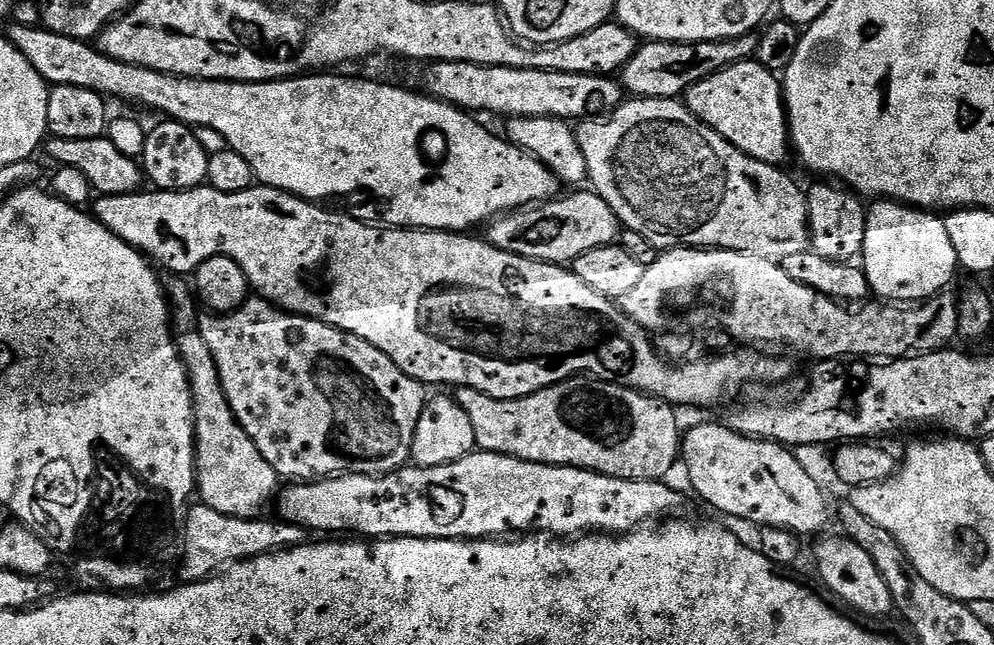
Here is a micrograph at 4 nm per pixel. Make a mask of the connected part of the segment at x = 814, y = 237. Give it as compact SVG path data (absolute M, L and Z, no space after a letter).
M816 182L811 189L807 189L808 197L808 235L810 237L811 251L817 252L822 258L836 260L840 264L846 264L856 259L863 253L866 242L866 222L868 221L868 208L865 201L857 193L847 186L841 186L836 182Z

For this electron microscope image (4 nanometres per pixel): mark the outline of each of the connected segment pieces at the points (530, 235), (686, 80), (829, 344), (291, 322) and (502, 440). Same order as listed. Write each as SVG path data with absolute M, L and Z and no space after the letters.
M584 190L573 191L576 192L573 196L564 194L559 198L545 200L543 204L517 208L515 212L509 212L491 221L487 225L488 243L510 254L561 266L571 265L572 261L578 258L578 254L586 254L586 250L613 243L617 239L616 215L595 191L580 191Z
M749 34L733 40L715 40L697 44L675 44L665 40L644 42L637 47L634 58L622 70L622 87L629 97L641 100L675 100L683 97L690 86L718 74L722 69L756 55L757 37Z
M669 248L667 250L661 251L659 255L656 257L656 261L654 261L653 264L647 265L644 269L644 273L642 274L642 282L638 282L638 286L634 286L634 290L630 290L630 294L626 294L624 296L624 299L622 301L622 307L624 309L624 313L629 316L634 322L638 322L638 326L642 326L645 330L649 332L649 334L659 334L661 332L675 332L679 333L681 330L688 330L684 328L692 327L692 328L704 328L707 326L707 324L713 324L716 328L721 328L724 332L729 332L730 335L733 336L734 339L740 340L736 342L747 342L749 345L752 346L768 346L764 344L785 344L788 348L793 348L794 351L797 352L800 356L809 356L810 359L812 359L812 362L840 362L843 361L845 358L868 358L864 356L876 356L872 358L883 358L885 361L890 360L900 360L903 358L903 356L921 356L922 354L930 354L931 352L939 352L941 350L947 349L949 347L948 344L953 339L954 341L957 339L958 336L958 314L960 313L960 305L958 303L958 296L957 293L954 291L952 293L952 290L945 290L940 293L938 293L937 296L931 296L929 300L923 301L923 302L916 302L913 303L911 306L901 306L899 303L896 302L875 302L876 304L872 304L873 302L868 302L863 305L864 308L861 310L861 312L847 312L845 305L843 303L837 302L835 300L831 300L829 296L824 296L820 292L815 292L813 288L810 286L806 286L802 282L798 282L794 278L790 278L790 274L786 274L786 270L779 264L777 261L774 260L767 260L766 258L762 258L761 256L755 256L754 254L746 254L745 252L728 252L725 248Z
M249 298L233 312L223 314L204 314L200 317L200 333L206 338L206 347L214 354L214 362L218 366L218 378L222 378L222 390L226 390L226 402L230 402L230 410L234 410L234 418L254 438L254 446L262 450L262 458L274 466L276 475L288 482L311 482L341 474L358 476L385 476L405 467L409 463L414 442L414 430L418 426L418 418L426 403L425 385L419 380L410 378L397 366L378 346L370 346L362 338L349 332L338 330L321 320L311 320L294 312L285 312L263 298Z
M573 378L563 380L549 388L538 390L529 396L523 396L517 400L499 400L490 398L473 388L456 388L454 399L466 410L466 418L470 418L470 426L474 426L474 438L476 448L482 452L493 452L503 456L513 456L526 462L538 462L539 464L561 464L567 468L585 468L598 474L606 474L610 478L626 478L627 480L658 480L663 481L664 476L672 467L677 467L680 460L680 442L682 439L682 427L676 421L677 409L665 400L659 400L657 396L648 396L645 392L639 392L633 388L623 388L621 384L611 384L608 380L597 380L595 378Z

